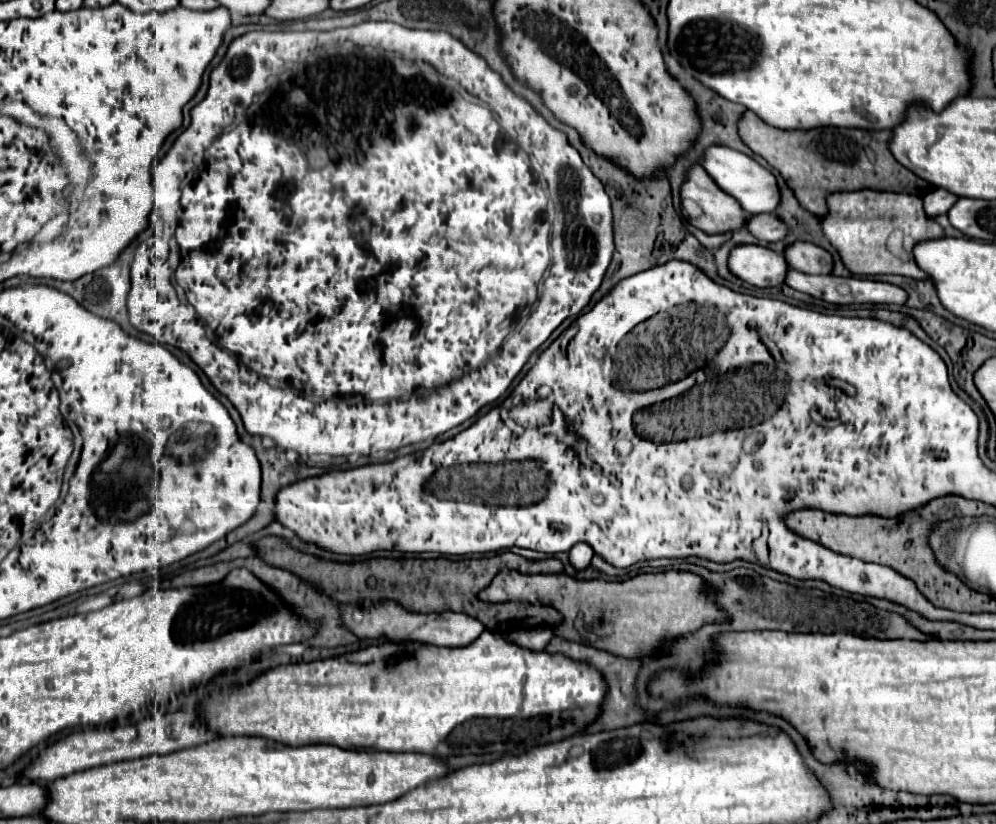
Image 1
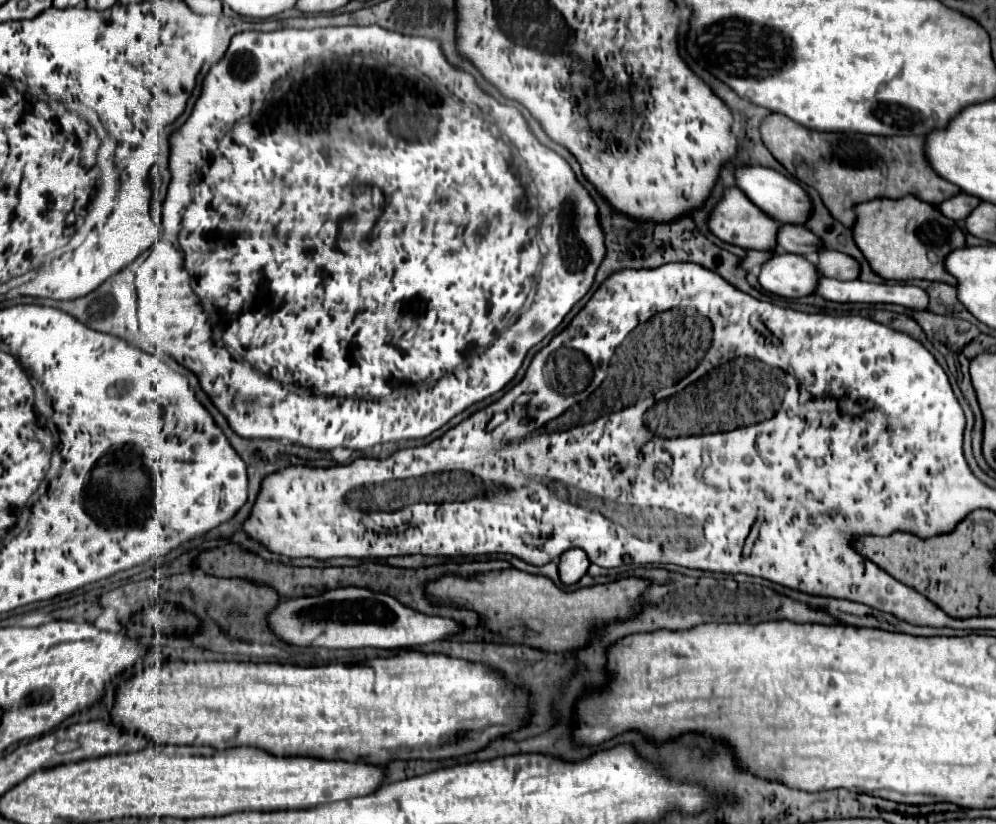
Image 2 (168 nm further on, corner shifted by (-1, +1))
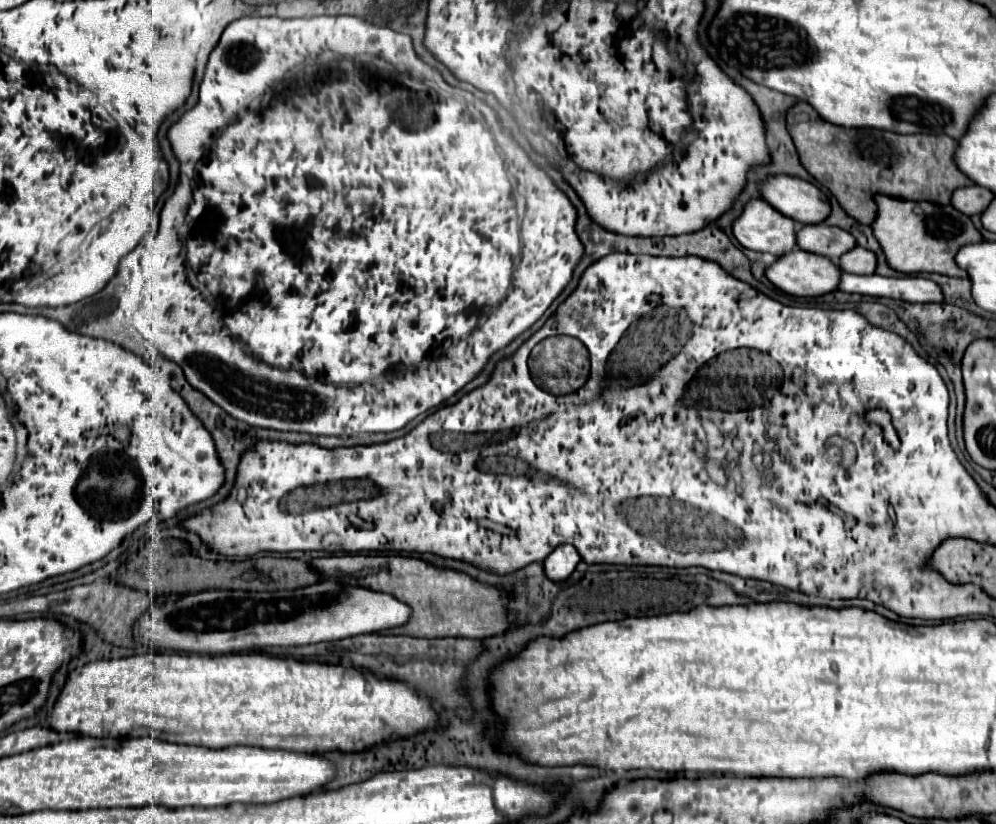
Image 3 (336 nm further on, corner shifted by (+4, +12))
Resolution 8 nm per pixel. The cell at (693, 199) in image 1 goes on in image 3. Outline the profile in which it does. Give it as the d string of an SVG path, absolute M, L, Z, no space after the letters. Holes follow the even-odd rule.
M755 199L733 223L733 233L745 249L783 257L797 247L797 227L793 219L769 207L767 201Z

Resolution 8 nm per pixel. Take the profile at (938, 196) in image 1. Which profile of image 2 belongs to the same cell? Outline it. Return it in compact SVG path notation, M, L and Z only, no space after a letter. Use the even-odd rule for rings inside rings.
M960 192L960 194L944 200L942 204L938 204L938 210L950 220L964 220L966 214L970 214L970 210L974 210L974 206L978 206L978 202L980 200L976 196Z

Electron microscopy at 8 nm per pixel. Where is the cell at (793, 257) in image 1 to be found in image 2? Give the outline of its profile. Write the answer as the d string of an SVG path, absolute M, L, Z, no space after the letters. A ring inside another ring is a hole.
M822 250L816 260L816 268L820 276L836 278L836 280L856 280L858 278L858 262L848 254L836 250Z

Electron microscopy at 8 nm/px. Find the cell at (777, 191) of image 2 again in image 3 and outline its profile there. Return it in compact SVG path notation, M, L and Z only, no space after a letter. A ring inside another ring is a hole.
M769 177L769 181L761 185L761 193L763 199L777 211L801 225L823 223L831 215L831 203L827 195L815 185L797 177Z

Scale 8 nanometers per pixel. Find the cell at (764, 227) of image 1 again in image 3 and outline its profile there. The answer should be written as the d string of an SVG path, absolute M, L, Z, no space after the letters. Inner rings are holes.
M821 223L821 225L803 225L797 231L797 245L803 251L817 253L833 261L839 261L839 257L845 251L851 251L857 245L857 241L851 233L839 227L829 227Z

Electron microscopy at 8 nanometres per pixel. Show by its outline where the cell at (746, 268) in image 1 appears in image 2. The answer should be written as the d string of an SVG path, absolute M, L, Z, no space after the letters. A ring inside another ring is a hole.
M774 254L768 258L758 274L758 282L764 290L786 298L800 298L814 292L814 278L818 272L814 264L798 254Z

